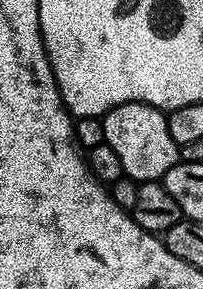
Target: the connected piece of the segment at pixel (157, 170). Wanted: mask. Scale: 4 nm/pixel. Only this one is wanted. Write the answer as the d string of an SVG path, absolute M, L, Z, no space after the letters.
M130 101L106 114L102 118L101 128L103 141L117 151L117 159L121 159L124 174L136 183L159 181L174 165L180 164L181 147L173 135L169 135L167 113L162 109Z

